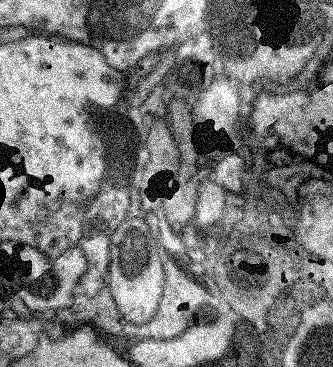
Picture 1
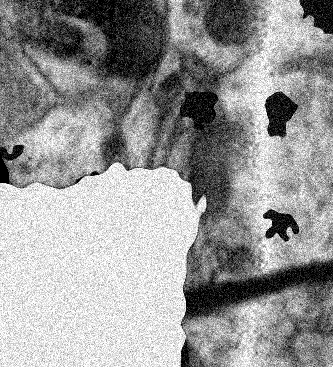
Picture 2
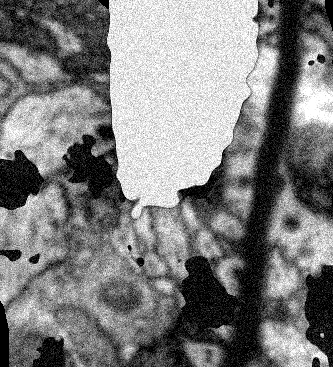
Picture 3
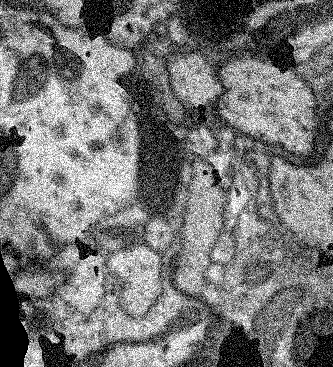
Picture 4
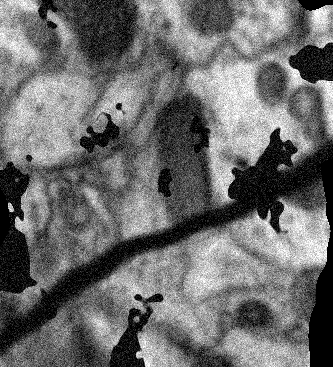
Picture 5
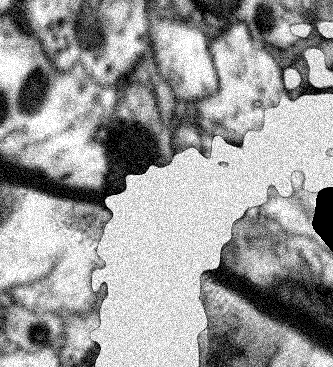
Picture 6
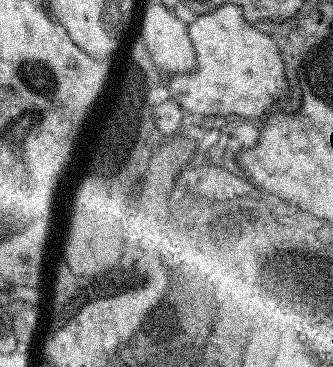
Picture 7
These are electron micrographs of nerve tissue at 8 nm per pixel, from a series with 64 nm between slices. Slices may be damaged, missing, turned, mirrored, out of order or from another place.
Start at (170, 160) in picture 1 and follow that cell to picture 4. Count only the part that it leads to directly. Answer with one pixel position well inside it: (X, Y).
(204, 222)

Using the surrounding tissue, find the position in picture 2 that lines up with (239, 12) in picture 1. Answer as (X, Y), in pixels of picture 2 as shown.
(131, 33)

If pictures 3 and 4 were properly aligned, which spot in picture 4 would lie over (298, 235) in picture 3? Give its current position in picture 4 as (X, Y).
(10, 225)

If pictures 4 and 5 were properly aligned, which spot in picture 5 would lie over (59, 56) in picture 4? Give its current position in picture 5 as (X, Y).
(281, 84)

